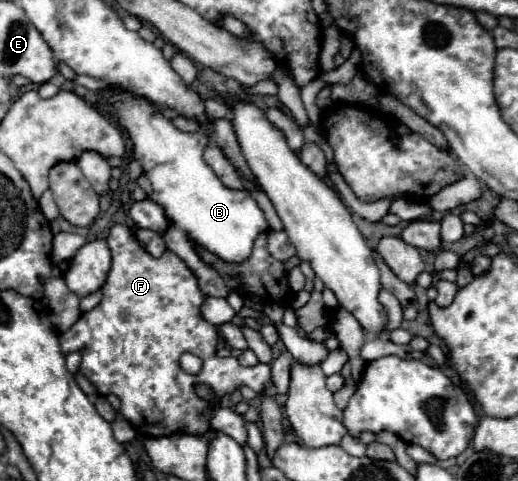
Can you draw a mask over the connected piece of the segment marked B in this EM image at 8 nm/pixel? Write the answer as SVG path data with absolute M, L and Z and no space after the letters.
M117 88L111 94L109 104L113 106L113 114L119 118L119 124L127 130L133 140L135 160L141 164L145 176L151 180L153 194L151 202L163 206L165 218L169 226L163 234L167 248L195 270L199 280L199 288L207 296L227 298L233 290L243 288L243 278L223 276L211 264L203 262L201 254L195 252L193 246L201 246L207 252L215 254L223 262L241 264L251 252L259 234L269 230L269 222L265 220L263 210L257 206L255 198L249 190L231 190L219 182L215 172L203 160L203 150L209 144L209 138L203 132L179 132L167 118L161 116L159 110L151 106L145 98L135 98L133 94Z

